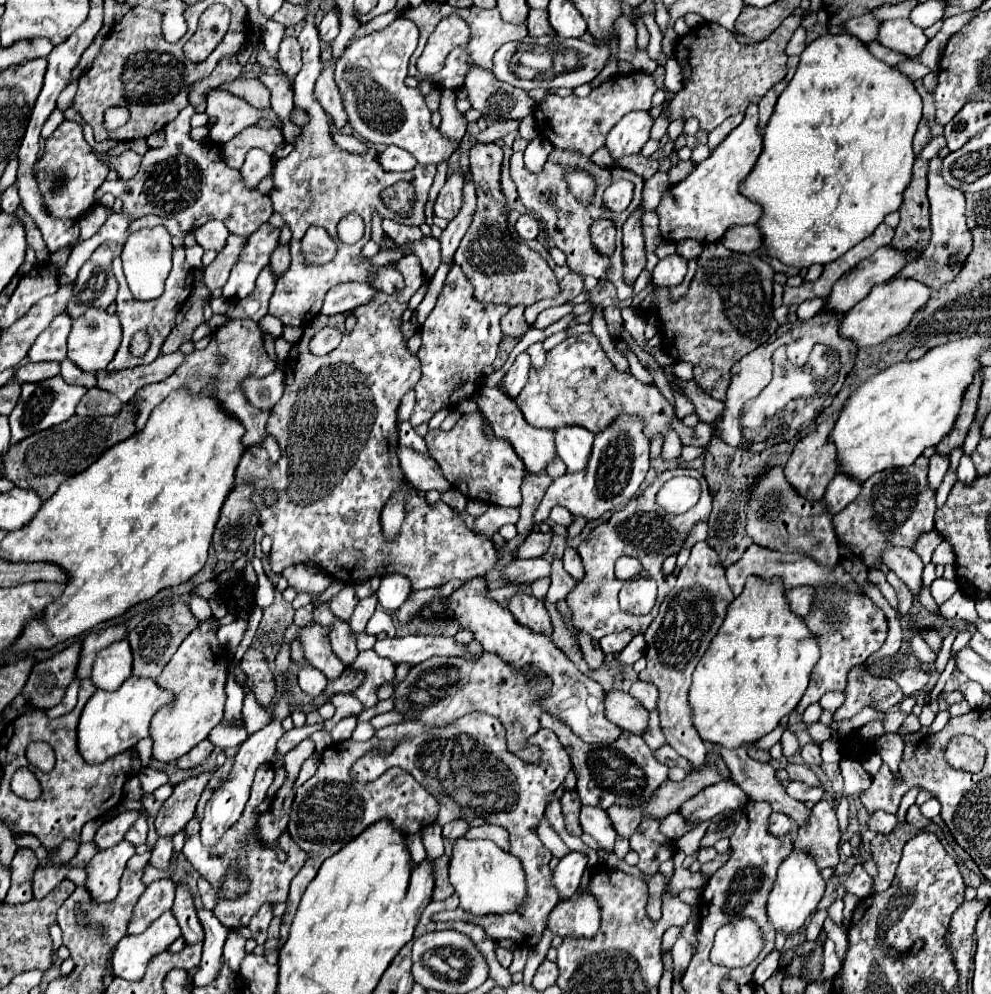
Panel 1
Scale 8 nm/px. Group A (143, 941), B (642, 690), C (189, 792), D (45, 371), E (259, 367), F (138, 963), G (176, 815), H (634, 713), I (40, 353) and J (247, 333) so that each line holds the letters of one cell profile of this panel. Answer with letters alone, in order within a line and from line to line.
A F
B
C G
D
E J
H
I

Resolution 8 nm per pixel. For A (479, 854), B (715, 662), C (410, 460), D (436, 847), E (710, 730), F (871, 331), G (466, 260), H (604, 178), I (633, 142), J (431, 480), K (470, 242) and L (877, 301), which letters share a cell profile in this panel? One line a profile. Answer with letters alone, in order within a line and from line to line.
A
B E
C J
D
F L
G K
H
I

